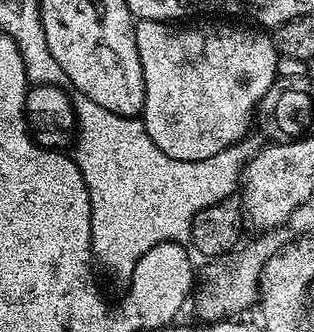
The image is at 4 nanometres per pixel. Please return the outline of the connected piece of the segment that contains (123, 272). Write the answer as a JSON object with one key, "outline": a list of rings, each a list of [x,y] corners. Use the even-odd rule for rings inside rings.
{"outline":[[[75,93],[72,99],[78,134],[72,157],[80,168],[80,176],[84,176],[90,197],[90,248],[99,267],[102,265],[108,273],[123,280],[133,278],[138,261],[162,242],[185,243],[189,239],[196,214],[236,194],[247,162],[258,155],[260,149],[260,142],[254,136],[247,136],[233,146],[225,146],[216,152],[216,156],[208,156],[208,160],[172,160],[172,156],[164,156],[164,152],[152,144],[152,136],[148,136],[141,117],[125,118],[113,114],[83,94]]]}

